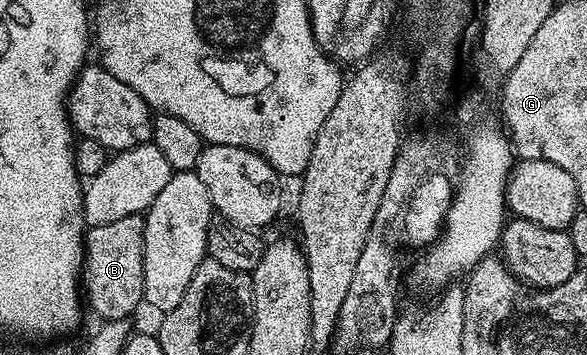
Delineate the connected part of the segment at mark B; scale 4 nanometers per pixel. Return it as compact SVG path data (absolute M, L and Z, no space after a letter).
M134 215L117 219L96 227L87 227L86 255L82 258L80 288L85 303L99 317L99 321L123 320L133 317L133 312L144 304L144 226L145 215Z

